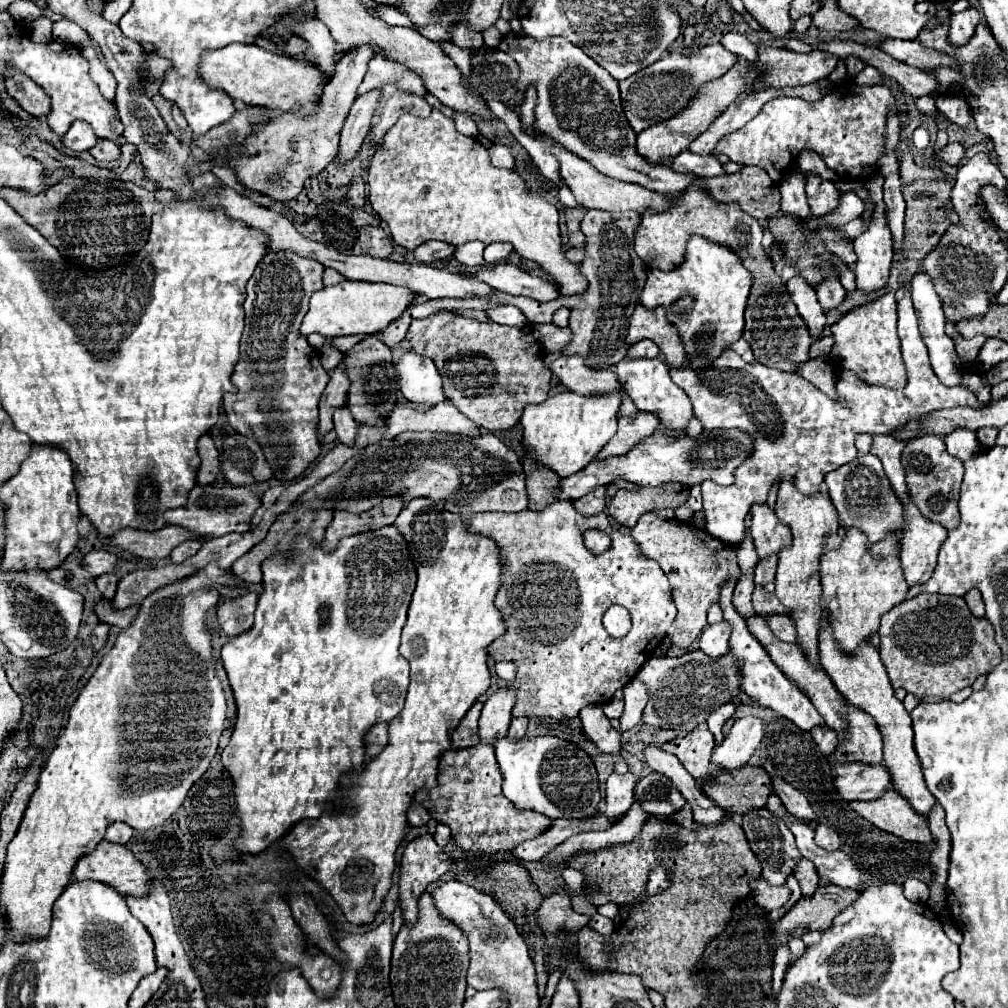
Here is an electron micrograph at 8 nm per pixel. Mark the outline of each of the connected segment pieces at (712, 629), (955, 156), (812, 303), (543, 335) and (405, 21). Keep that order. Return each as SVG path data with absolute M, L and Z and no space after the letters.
M721 620L703 630L699 648L709 656L721 656L729 648L729 636L731 636L731 624L727 620Z
M949 142L945 148L941 148L941 150L937 152L937 158L939 158L943 164L959 166L963 154L965 154L965 150L963 150L961 144L957 144L957 142Z
M793 276L789 282L785 282L785 288L789 292L791 302L797 306L797 312L805 320L809 332L817 336L825 328L825 314L821 304L817 302L815 290L809 284L805 284L801 276Z
M549 322L549 324L531 324L531 330L533 330L533 336L543 344L543 348L547 352L563 350L573 338L571 328L559 328L553 322Z
M381 5L378 6L378 13L380 18L392 26L402 26L412 29L413 31L420 32L420 30L411 23L410 19L400 12L398 9Z

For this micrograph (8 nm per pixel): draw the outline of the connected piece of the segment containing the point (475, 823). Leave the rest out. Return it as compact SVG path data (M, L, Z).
M479 742L469 748L447 748L439 760L437 786L421 788L415 792L415 802L429 810L429 814L445 822L451 828L453 838L463 850L471 852L497 852L511 850L517 844L541 836L551 818L533 810L519 810L501 792L501 772L495 762L495 752L491 744Z

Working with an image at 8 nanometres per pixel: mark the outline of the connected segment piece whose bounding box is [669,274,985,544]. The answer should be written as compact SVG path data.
M901 274L899 290L903 292L897 300L897 316L901 352L907 368L905 388L893 390L867 384L855 372L841 368L835 372L837 398L831 398L797 372L781 372L777 368L767 368L761 362L745 362L733 348L725 348L721 356L713 360L711 370L703 370L701 384L697 382L697 372L691 368L689 360L681 370L669 368L673 382L687 392L693 404L693 416L703 424L703 430L739 428L753 440L749 460L737 466L735 482L731 486L719 486L711 480L701 484L703 510L707 514L705 528L711 536L721 542L735 540L735 544L739 544L741 536L745 536L745 516L749 514L751 504L765 502L775 480L789 478L801 492L817 492L825 472L831 472L855 458L855 440L859 434L869 432L873 436L893 436L911 420L929 416L935 410L957 406L969 406L975 410L985 408L985 404L981 404L967 386L957 384L949 388L933 374L927 346L917 328L917 316L905 274Z

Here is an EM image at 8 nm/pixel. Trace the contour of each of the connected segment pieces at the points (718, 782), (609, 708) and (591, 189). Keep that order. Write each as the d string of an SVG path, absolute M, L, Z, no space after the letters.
M749 764L737 770L719 770L719 774L703 786L703 792L731 814L745 812L751 808L766 807L767 796L771 794L771 782L765 778L763 782L765 785L760 786L759 791L751 794L749 785L755 782L753 781L755 774L765 774L765 770L759 766L749 766Z
M613 698L611 702L603 705L604 714L609 719L619 719L622 715L622 699Z
M521 124L521 130L523 132L529 132L533 138L539 138L543 140L549 148L551 148L551 154L557 158L559 162L559 176L561 180L569 186L569 190L573 192L573 196L577 198L577 202L585 208L599 208L599 210L607 210L607 212L627 212L627 210L635 210L635 212L645 212L645 208L665 208L665 200L661 200L661 196L653 190L647 190L639 184L631 184L631 182L621 182L621 180L615 180L615 178L609 178L605 176L603 172L599 172L597 168L593 168L587 160L581 160L579 156L575 156L573 152L565 150L557 140L553 140L551 136L539 132L533 124L531 126L523 126Z

